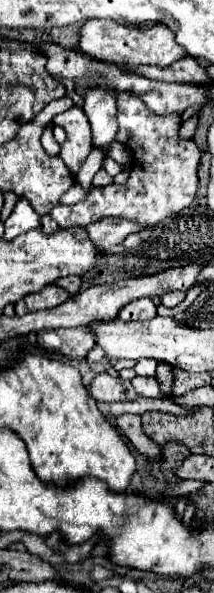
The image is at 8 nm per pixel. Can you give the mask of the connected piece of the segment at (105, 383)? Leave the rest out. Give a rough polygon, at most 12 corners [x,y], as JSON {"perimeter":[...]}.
{"perimeter":[[98,374],[88,392],[98,402],[138,398],[128,380]]}

